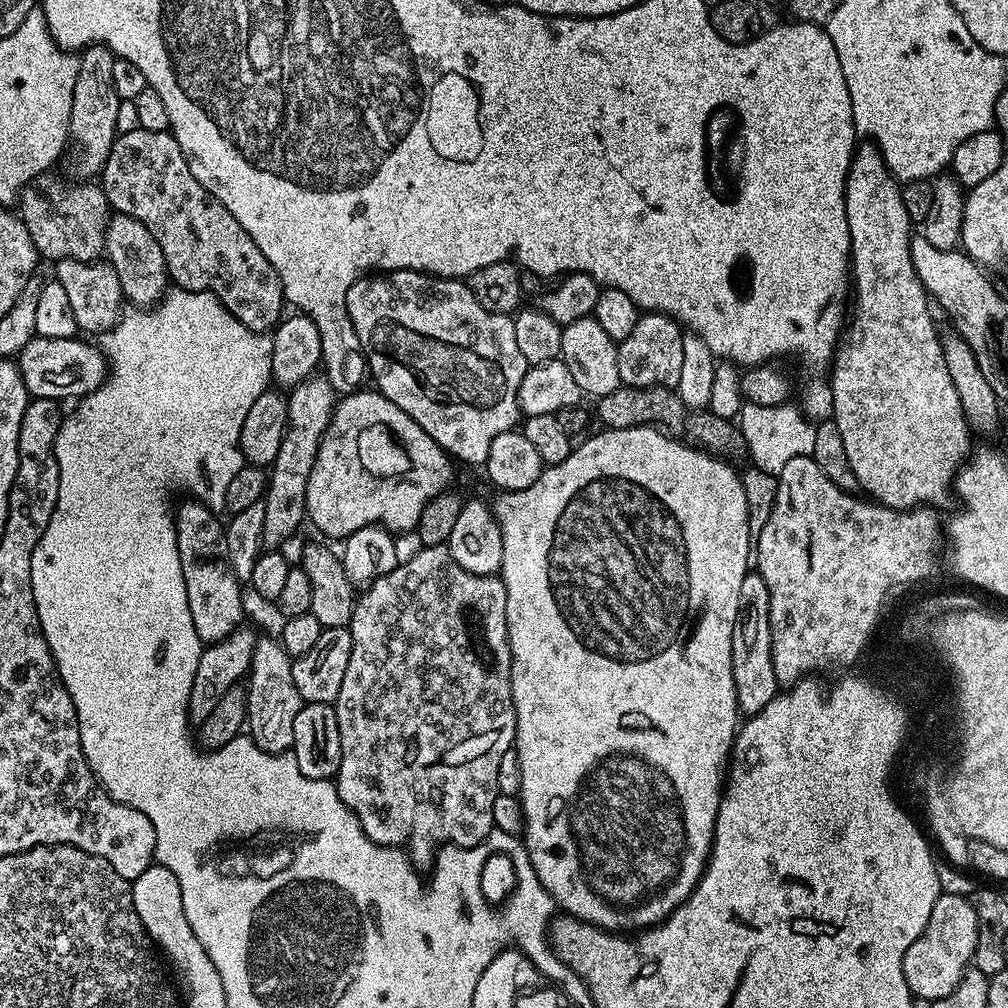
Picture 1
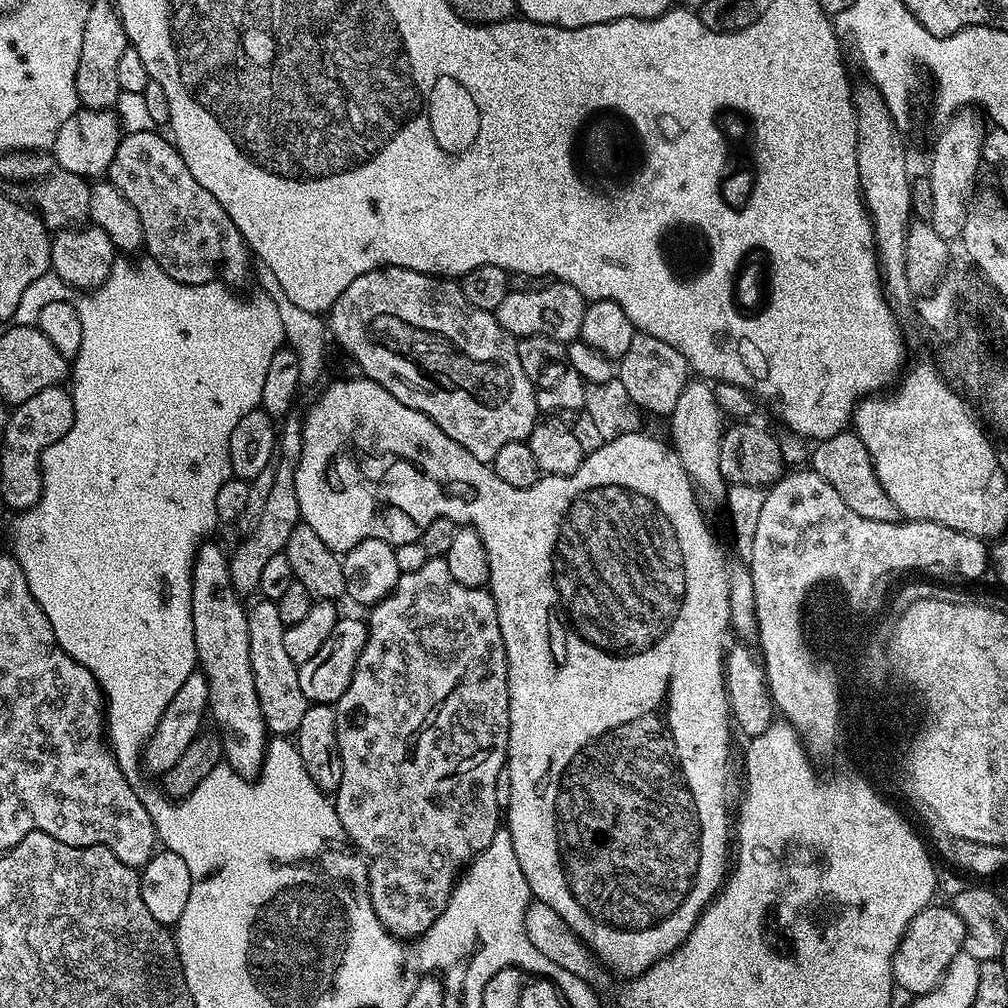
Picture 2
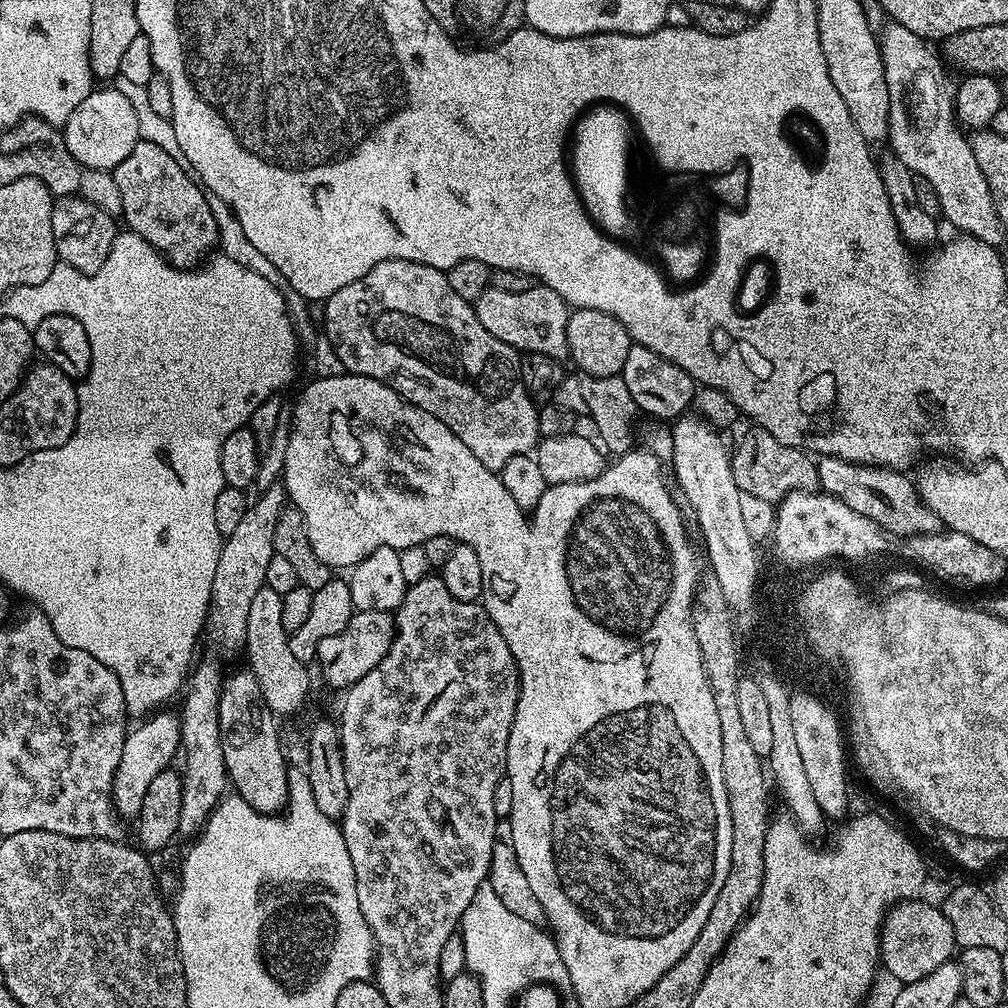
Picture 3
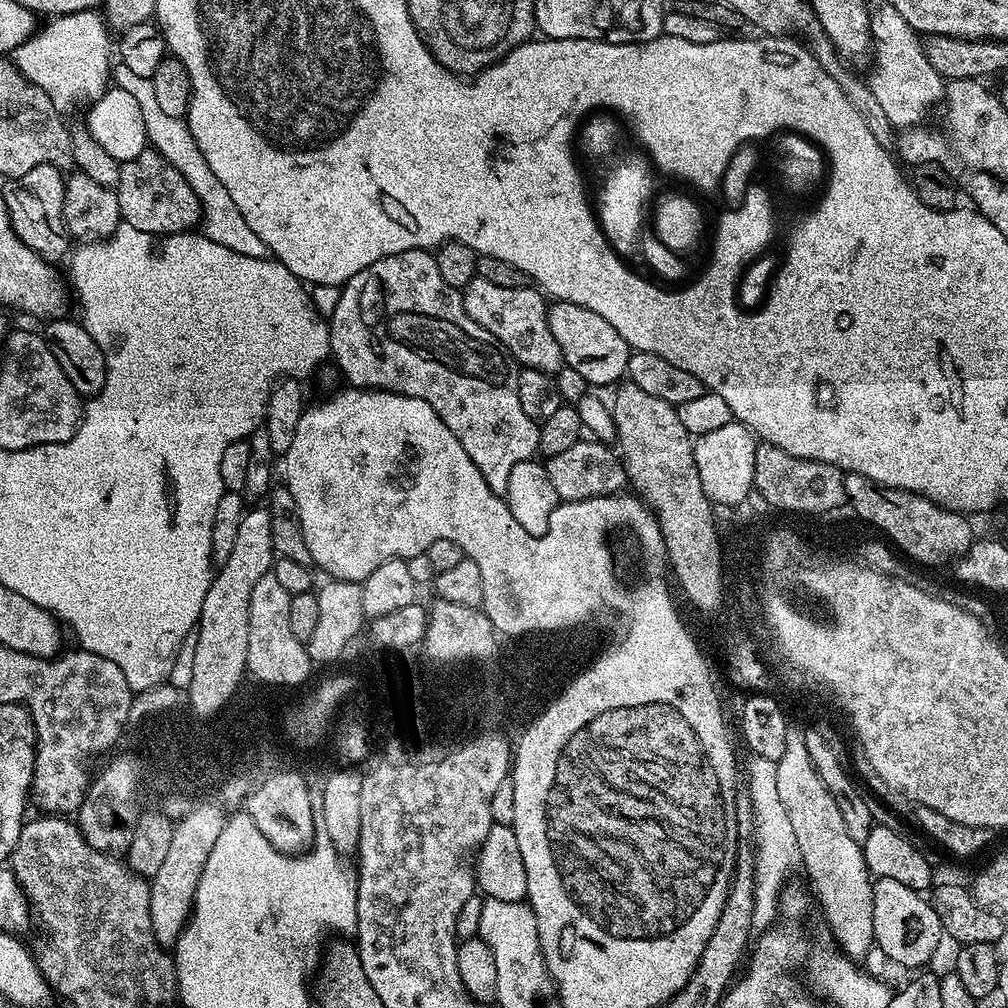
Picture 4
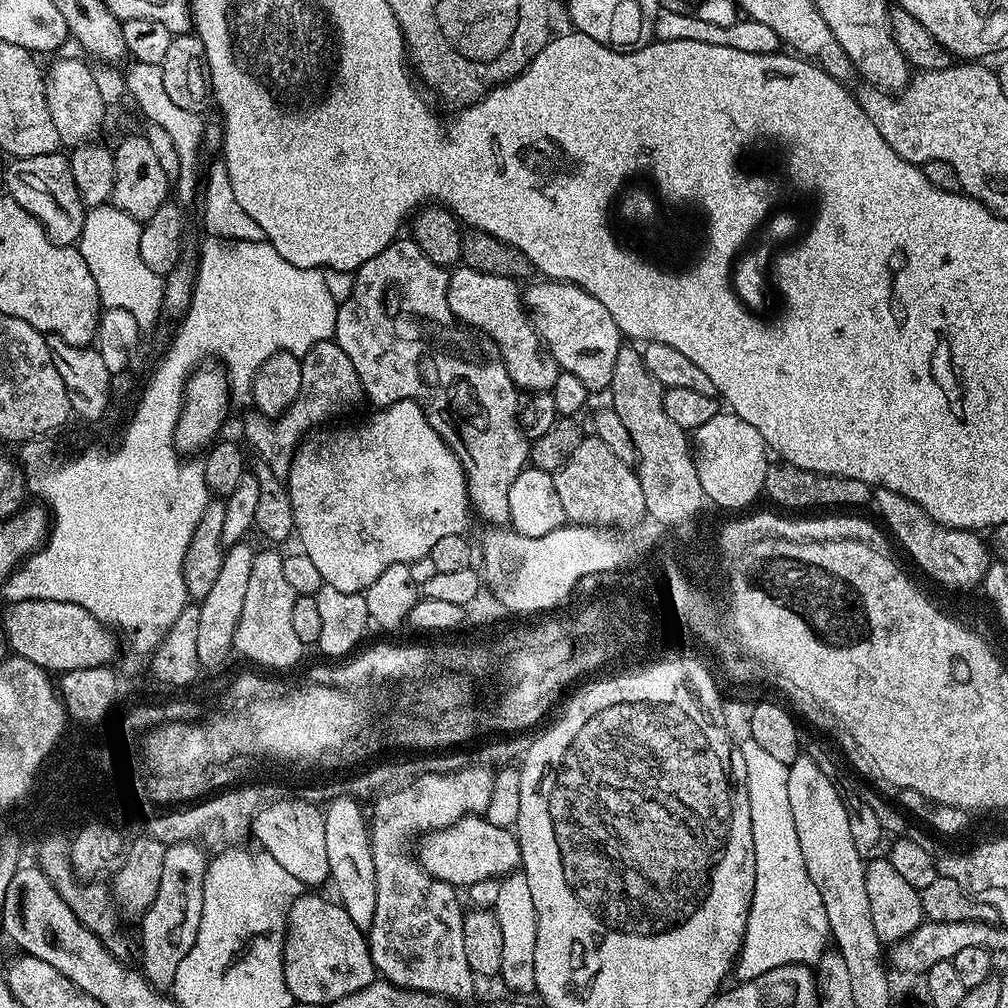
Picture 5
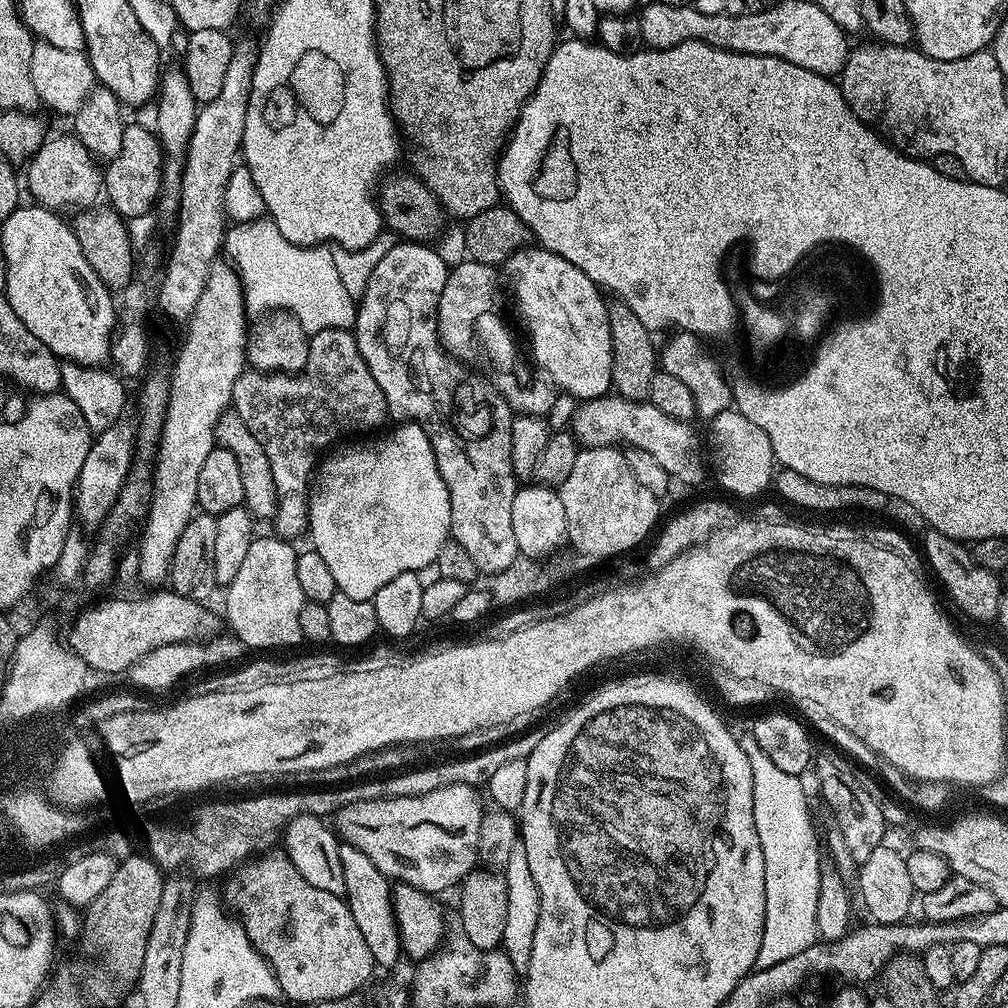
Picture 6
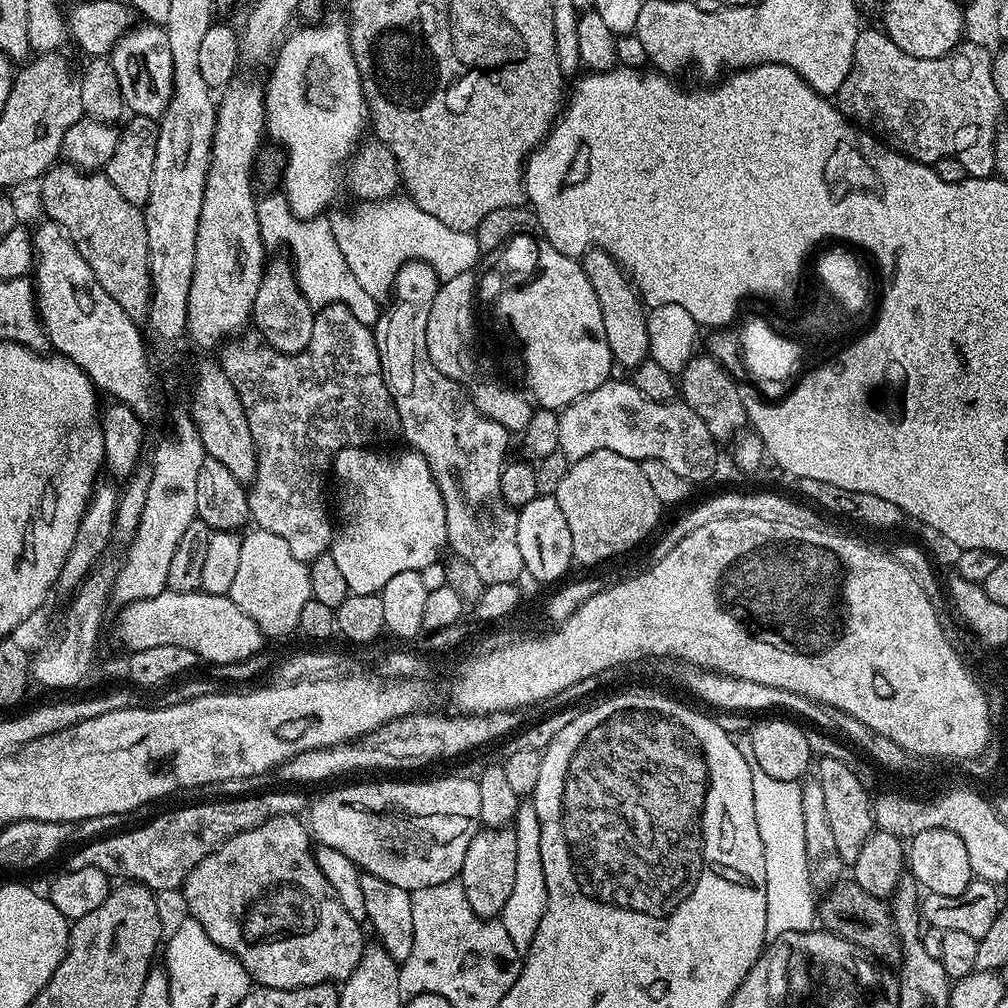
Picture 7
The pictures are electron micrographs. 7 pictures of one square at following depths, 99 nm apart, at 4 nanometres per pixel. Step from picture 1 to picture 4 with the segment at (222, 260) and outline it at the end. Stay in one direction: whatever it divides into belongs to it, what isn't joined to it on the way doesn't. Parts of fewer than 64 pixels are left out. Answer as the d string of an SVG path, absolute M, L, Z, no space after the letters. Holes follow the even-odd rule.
M145 150L133 160L121 163L120 177L114 191L118 198L121 221L154 238L186 232L201 223L200 202L194 190L182 174L155 150Z

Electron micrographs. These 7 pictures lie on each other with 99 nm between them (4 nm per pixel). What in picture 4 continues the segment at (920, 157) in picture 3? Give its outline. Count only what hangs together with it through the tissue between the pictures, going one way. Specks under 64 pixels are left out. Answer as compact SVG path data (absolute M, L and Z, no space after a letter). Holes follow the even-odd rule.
M886 2L873 7L870 12L870 30L872 31L872 46L870 60L876 63L872 72L870 87L874 90L874 98L882 105L886 118L890 118L896 130L907 130L925 123L924 120L931 110L932 104L939 105L944 99L946 82L930 66L926 59L921 37L915 28Z

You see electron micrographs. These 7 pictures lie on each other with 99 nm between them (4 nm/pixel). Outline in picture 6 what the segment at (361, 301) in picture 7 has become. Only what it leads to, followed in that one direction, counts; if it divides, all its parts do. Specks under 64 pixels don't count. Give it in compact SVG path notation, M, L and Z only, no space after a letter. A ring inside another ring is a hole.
M271 218L233 223L225 231L222 249L223 255L240 275L240 284L244 288L244 306L249 317L259 318L277 310L292 312L309 334L327 328L351 329L356 322L357 301L347 293L339 278L332 251L328 246L303 248L301 244L290 242L282 236L282 230L278 230L276 221Z

